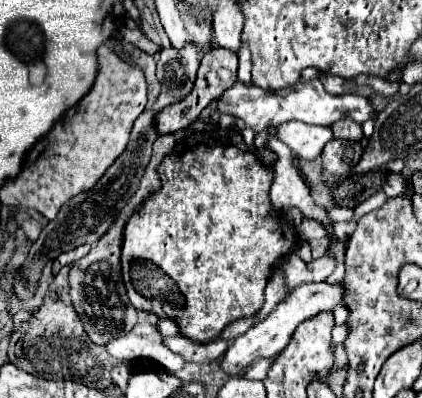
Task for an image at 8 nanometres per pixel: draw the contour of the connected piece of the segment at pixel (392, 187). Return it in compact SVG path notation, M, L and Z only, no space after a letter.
M390 173L390 175L388 175L388 181L386 181L386 185L384 185L384 193L386 193L388 197L396 197L396 195L400 195L404 189L406 189L406 185L404 185L402 173Z

